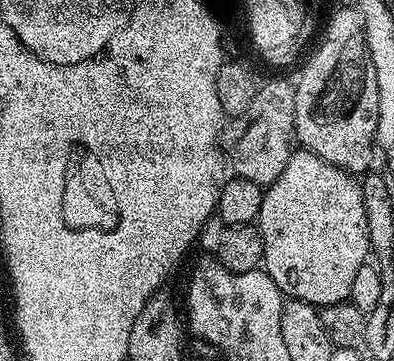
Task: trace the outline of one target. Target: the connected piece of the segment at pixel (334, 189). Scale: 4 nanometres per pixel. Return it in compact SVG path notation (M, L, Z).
M304 148L294 149L287 160L287 168L279 172L279 180L264 189L251 180L226 177L219 192L215 214L227 224L247 226L255 223L263 240L265 273L275 280L286 299L306 302L308 306L324 308L346 301L355 275L361 266L366 265L371 254L360 181L346 170L327 164L327 160Z

